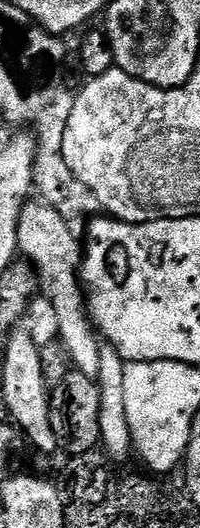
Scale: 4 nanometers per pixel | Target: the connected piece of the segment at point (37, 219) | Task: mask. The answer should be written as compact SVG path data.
M27 202L23 204L18 219L18 251L34 265L41 295L56 306L60 344L74 359L73 367L86 376L97 377L101 364L100 336L90 319L80 279L84 248L70 228L73 228L71 221L57 213L50 204Z

